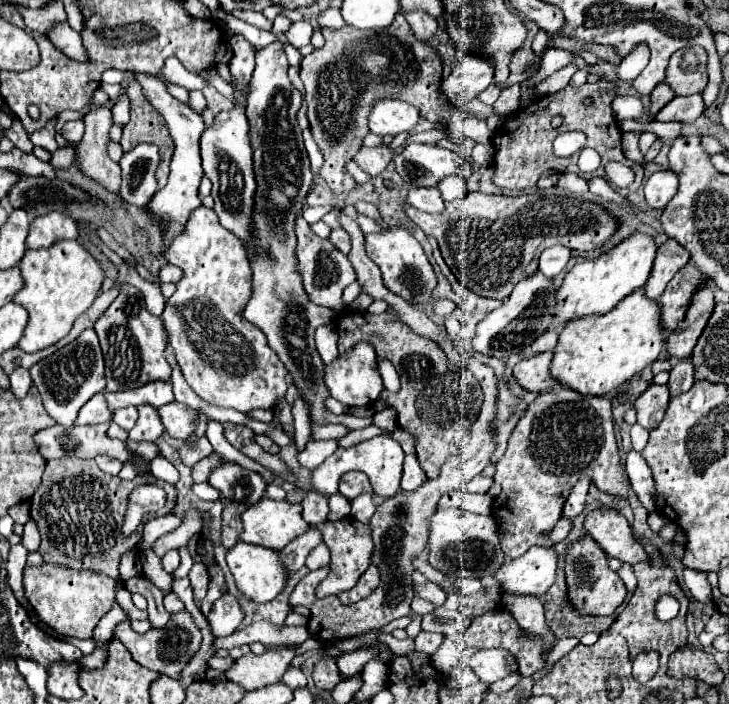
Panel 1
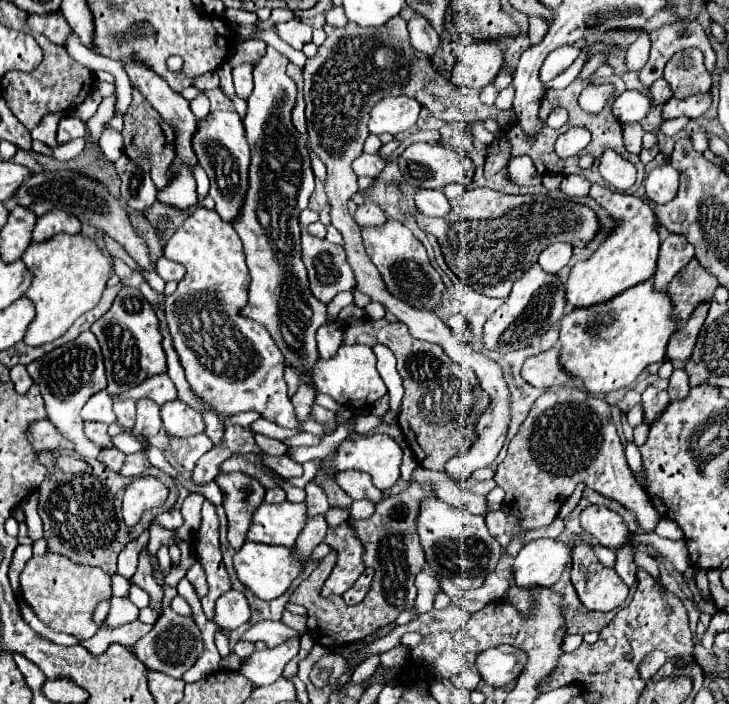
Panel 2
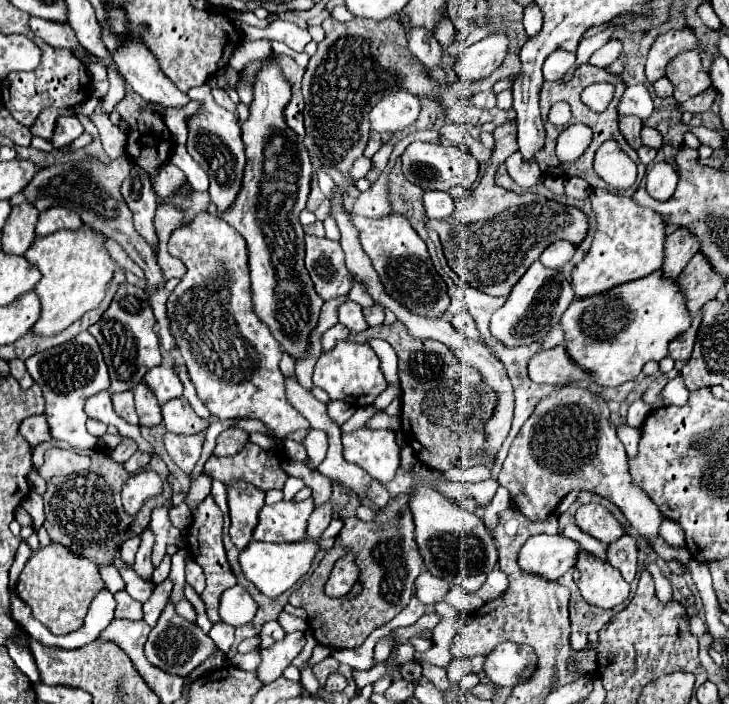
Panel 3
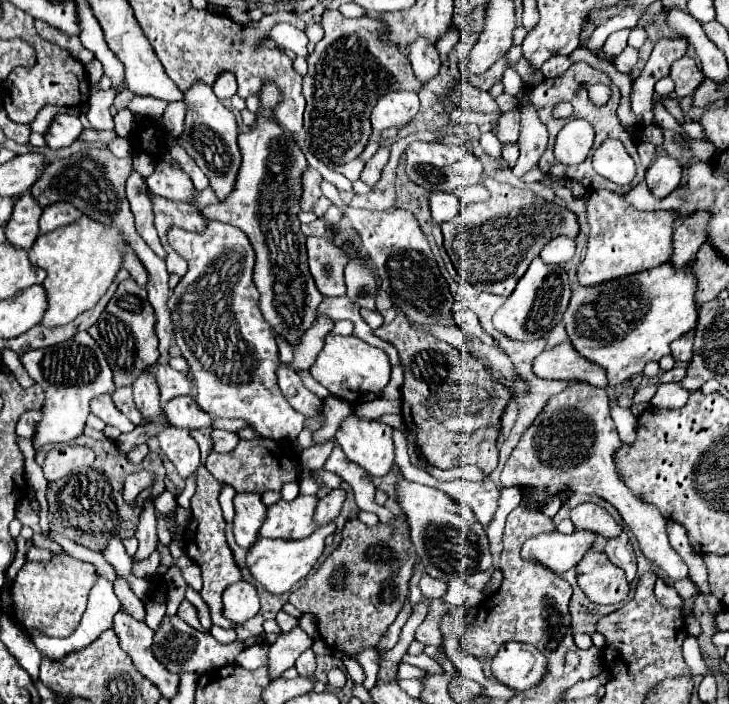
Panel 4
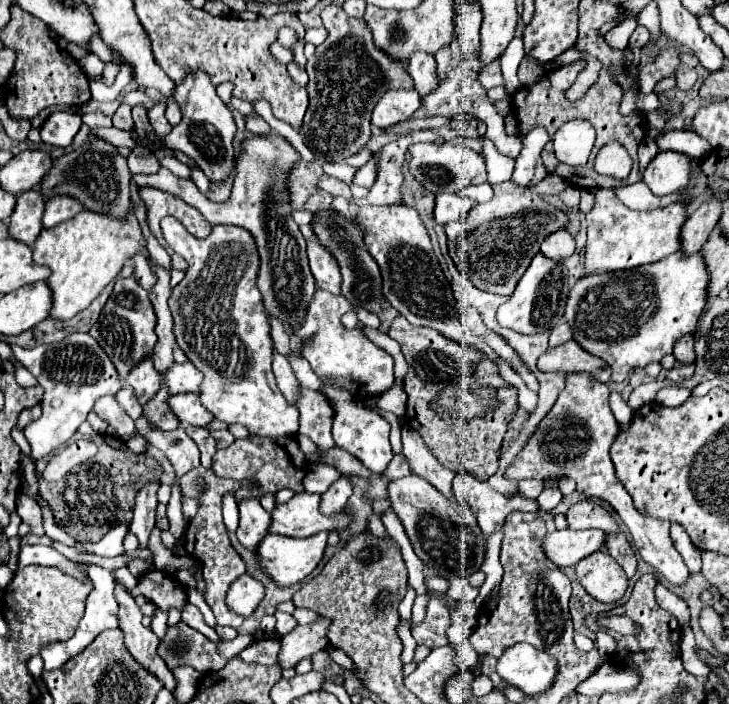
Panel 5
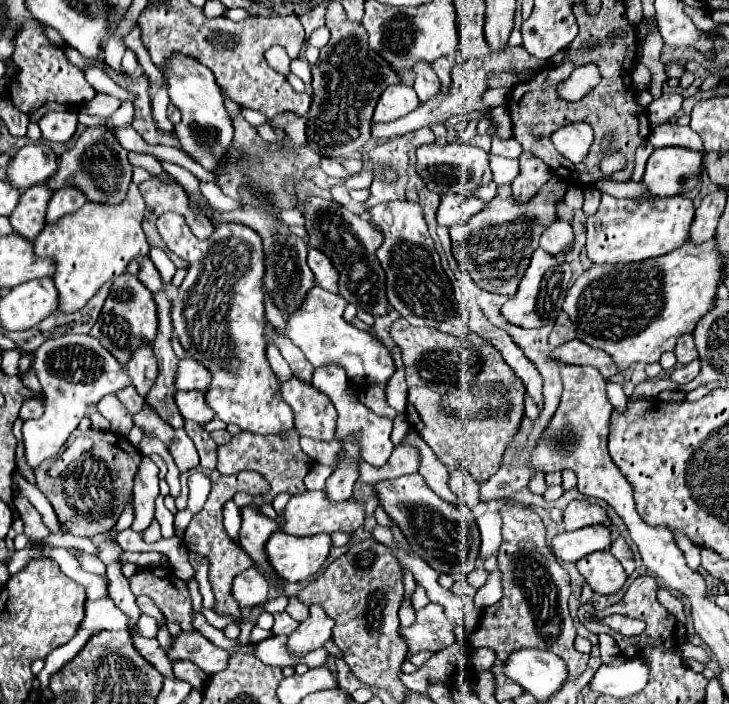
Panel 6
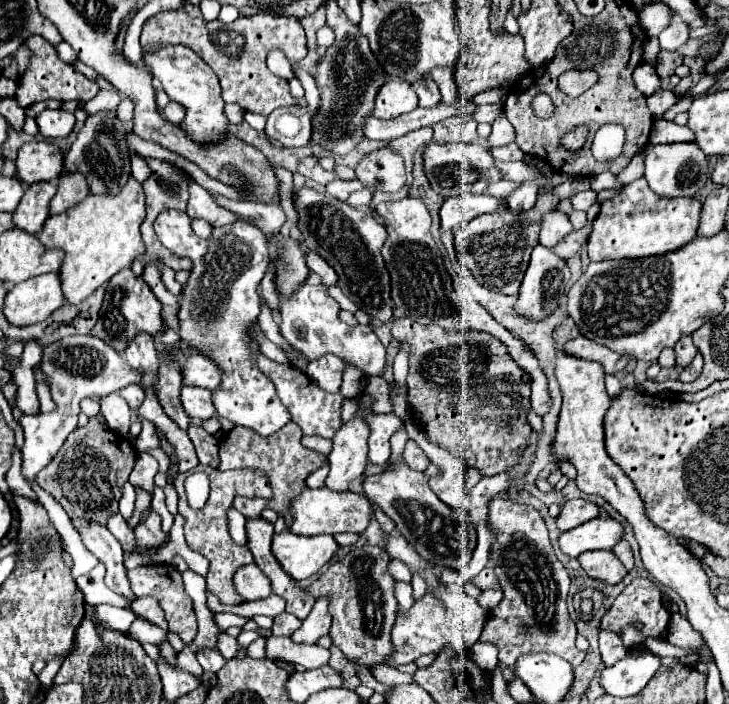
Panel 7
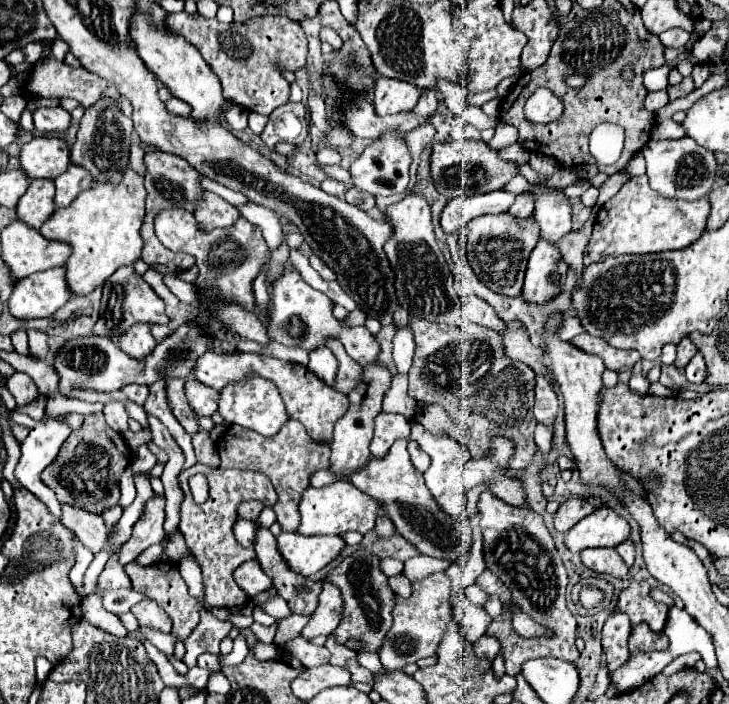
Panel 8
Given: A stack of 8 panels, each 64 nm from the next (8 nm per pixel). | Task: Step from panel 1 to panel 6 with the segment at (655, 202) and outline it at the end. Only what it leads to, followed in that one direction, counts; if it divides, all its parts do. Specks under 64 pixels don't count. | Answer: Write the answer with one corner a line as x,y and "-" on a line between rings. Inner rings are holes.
656,148
644,172
644,184
654,196
688,194
698,188
702,166
702,152
690,148

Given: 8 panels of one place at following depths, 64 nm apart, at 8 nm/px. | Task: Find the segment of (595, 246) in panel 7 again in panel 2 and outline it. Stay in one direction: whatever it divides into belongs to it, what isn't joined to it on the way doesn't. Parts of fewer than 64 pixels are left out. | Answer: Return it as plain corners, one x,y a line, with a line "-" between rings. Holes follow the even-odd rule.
592,184
590,196
610,214
616,226
600,242
600,246
588,260
572,266
570,278
566,282
566,296
568,296
566,310
572,310
578,306
592,306
592,304
598,304
600,300
610,300
612,296
616,296
616,292
622,292
624,288
630,288
632,284
640,284
648,280
650,276
654,276
656,272
656,260
660,252
660,234
658,234
656,216
650,210
650,206
636,196
618,194
598,184

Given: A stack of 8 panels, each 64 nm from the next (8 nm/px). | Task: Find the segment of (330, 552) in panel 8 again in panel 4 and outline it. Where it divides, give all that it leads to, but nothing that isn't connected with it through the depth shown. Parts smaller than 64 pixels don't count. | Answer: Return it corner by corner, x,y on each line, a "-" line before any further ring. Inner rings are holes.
330,522
322,528
318,528
312,536
304,540
280,540
280,538
258,538
254,546
248,550
246,564
252,572
252,576
266,586
268,592
272,594
282,594
292,590
306,574
312,570
312,566
318,562
322,550
324,550
324,540
328,534
334,534
336,524

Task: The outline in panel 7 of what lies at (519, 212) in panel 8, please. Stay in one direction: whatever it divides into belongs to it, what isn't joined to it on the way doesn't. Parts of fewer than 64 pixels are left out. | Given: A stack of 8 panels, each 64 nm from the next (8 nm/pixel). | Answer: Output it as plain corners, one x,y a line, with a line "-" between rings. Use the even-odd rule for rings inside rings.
524,182
514,194
508,196
508,208
512,212
526,212
530,208
534,208
536,204
536,198
538,198
538,186
536,184
530,184
530,182

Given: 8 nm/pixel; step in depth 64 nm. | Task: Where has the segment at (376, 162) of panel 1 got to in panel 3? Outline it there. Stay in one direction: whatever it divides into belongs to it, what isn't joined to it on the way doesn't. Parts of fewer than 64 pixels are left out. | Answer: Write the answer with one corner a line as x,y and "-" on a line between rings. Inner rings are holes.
366,156
354,160
354,164
352,164
352,168
350,168
350,178
352,178
352,180
362,178
362,176
370,170
370,166
372,166
372,162
370,162
370,158
366,158

